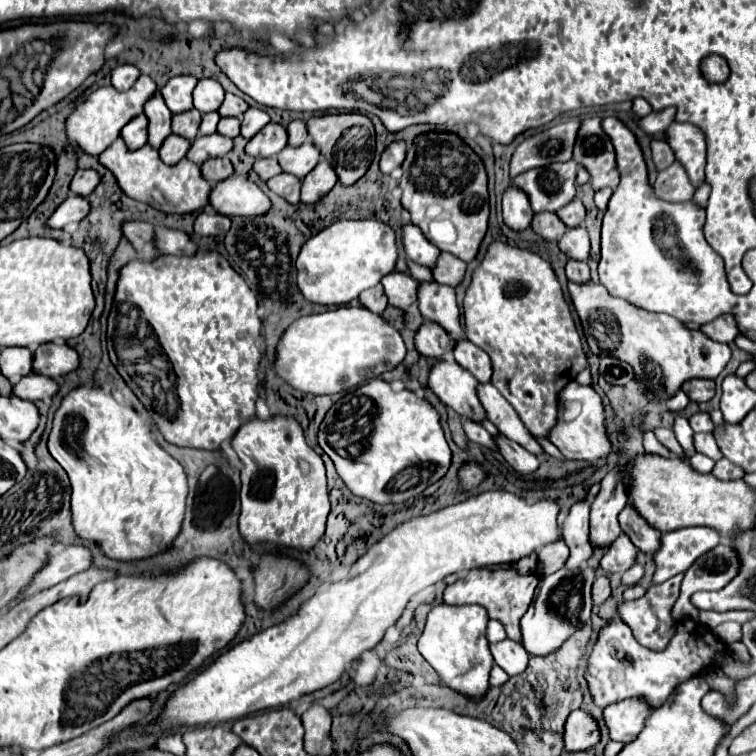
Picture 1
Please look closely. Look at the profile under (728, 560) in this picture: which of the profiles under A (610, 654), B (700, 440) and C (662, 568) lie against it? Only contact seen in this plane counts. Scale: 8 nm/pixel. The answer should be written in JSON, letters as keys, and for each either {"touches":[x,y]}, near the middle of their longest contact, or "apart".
{"A":{"touches":[685,620]},"B":"apart","C":{"touches":[701,555]}}

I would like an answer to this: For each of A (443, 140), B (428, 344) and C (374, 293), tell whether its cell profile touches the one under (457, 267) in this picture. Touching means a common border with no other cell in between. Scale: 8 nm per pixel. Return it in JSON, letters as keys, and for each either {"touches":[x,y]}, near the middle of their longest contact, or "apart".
{"A":{"touches":[455,256]},"B":"apart","C":"apart"}

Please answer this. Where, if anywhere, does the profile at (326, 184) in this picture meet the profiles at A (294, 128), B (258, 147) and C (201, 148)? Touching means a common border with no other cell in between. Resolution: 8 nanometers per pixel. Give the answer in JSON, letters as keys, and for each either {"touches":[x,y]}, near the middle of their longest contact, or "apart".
{"A":"apart","B":"apart","C":"apart"}

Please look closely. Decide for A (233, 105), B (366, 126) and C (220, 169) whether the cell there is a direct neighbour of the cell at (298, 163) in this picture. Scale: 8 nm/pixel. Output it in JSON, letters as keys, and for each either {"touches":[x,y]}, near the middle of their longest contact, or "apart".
{"A":"apart","B":{"touches":[316,148]},"C":"apart"}

